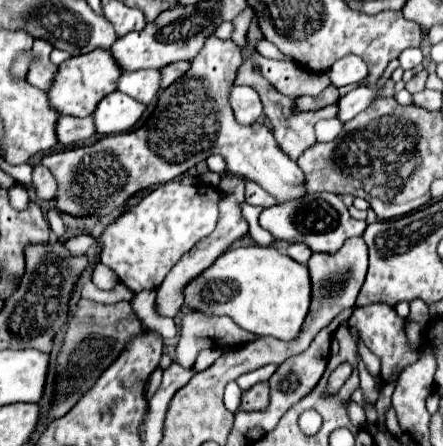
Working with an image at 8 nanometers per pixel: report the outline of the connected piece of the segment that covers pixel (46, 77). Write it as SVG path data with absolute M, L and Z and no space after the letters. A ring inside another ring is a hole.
M36 39L32 45L34 59L26 73L26 81L42 91L50 87L50 79L54 77L54 71L56 71L56 65L50 61L50 51L52 51L50 43L46 43L44 39Z

